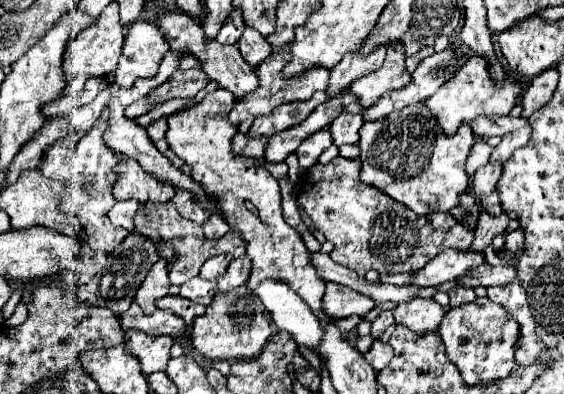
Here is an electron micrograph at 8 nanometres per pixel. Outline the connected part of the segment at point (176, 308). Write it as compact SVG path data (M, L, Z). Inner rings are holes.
M167 295L167 297L163 297L163 299L157 299L155 307L157 307L157 309L169 309L169 311L173 311L173 313L175 313L177 317L181 317L187 325L191 325L193 319L199 317L199 315L203 315L203 311L205 311L205 305L197 305L197 303L187 301L187 299L183 299L183 297L179 297L179 295L175 295L175 297Z

